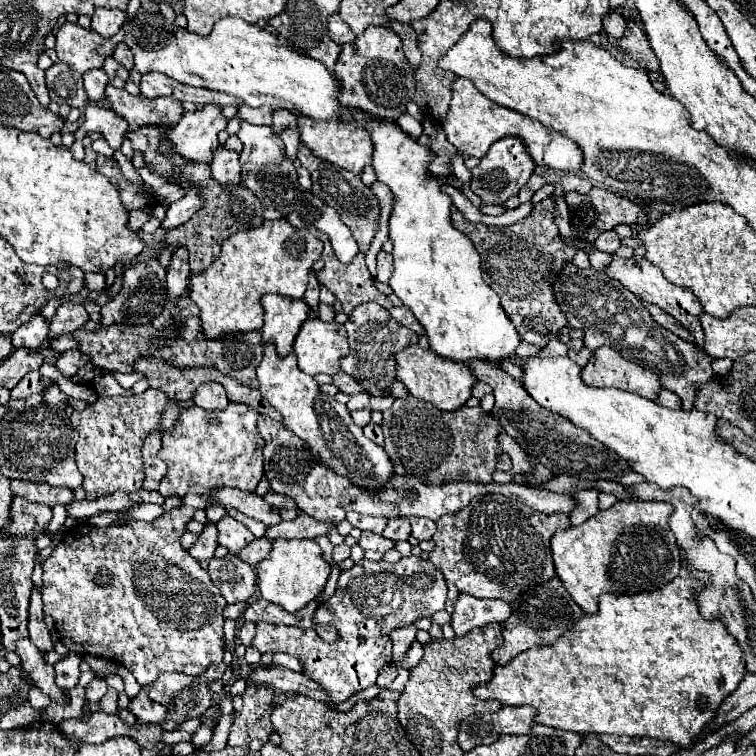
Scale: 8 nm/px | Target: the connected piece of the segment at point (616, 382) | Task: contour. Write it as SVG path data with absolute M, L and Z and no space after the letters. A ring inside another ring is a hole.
M609 346L595 350L595 356L581 370L581 378L587 386L629 390L649 400L657 400L661 392L661 386L649 368L625 360Z

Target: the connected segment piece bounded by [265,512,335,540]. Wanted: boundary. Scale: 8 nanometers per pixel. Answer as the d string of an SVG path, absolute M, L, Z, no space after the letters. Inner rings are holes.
M299 512L297 518L293 522L281 522L279 526L269 526L265 536L269 540L275 538L319 538L319 536L327 536L327 532L335 528L333 522L321 522L313 516L307 516L305 512Z

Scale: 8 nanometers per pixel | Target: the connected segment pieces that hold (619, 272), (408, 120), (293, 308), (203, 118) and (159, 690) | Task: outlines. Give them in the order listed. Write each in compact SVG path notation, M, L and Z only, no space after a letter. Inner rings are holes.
M613 256L613 262L609 264L609 268L605 272L611 278L617 278L635 296L645 298L651 304L655 304L655 306L663 308L665 312L669 312L681 326L685 326L695 336L695 346L703 350L703 346L705 346L705 334L701 330L701 314L703 314L703 308L701 308L701 302L695 298L695 294L689 292L689 288L681 288L681 286L675 286L675 284L667 282L665 276L661 274L661 270L657 266L653 266L647 258L641 258L641 256L631 256L631 258Z
M401 114L401 116L397 118L397 124L401 126L401 130L409 132L409 134L415 136L415 138L419 138L419 136L423 134L423 128L421 128L419 120L415 120L411 114Z
M265 294L261 304L265 310L265 324L261 328L263 344L273 342L277 354L287 356L301 324L305 318L315 318L315 312L303 300L289 300L287 296L277 294Z
M205 104L195 112L183 112L183 118L167 134L169 142L161 142L161 150L169 152L169 146L173 146L173 150L187 160L209 164L211 150L219 146L217 134L225 130L225 126L227 118L217 104Z
M165 674L159 676L157 682L153 682L151 690L149 690L149 698L161 704L169 704L175 702L175 694L193 688L195 684L195 676L187 676L187 674Z

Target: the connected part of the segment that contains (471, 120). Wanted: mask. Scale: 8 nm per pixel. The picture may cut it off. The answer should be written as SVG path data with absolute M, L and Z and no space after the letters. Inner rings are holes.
M459 78L451 86L451 106L447 114L447 122L443 124L443 130L447 134L447 140L461 152L463 156L475 156L483 158L493 142L506 136L519 137L533 162L536 165L547 166L553 170L565 170L565 172L579 172L583 168L583 154L577 144L554 130L543 126L538 120L527 118L523 114L517 114L515 110L503 108L495 102L491 102L487 96L483 96L471 80Z

